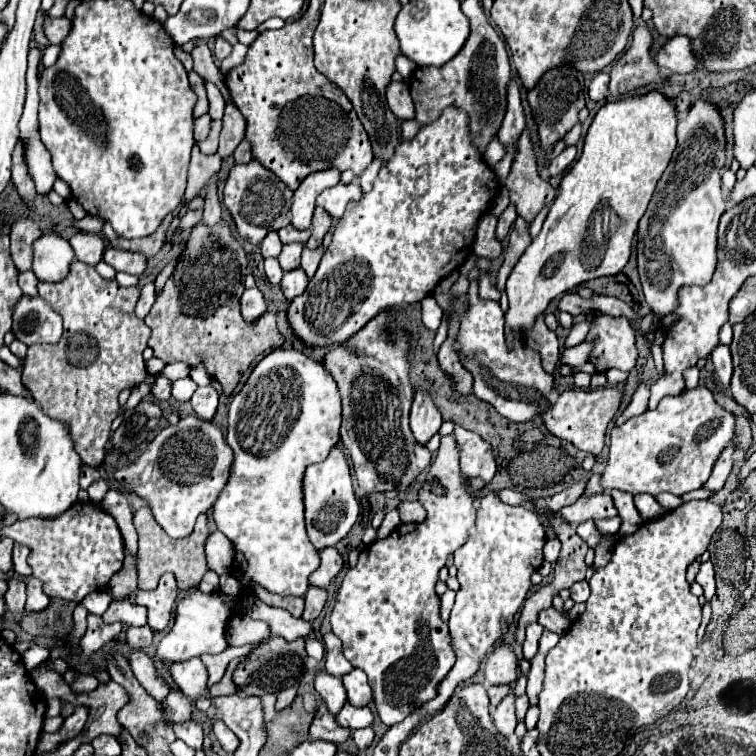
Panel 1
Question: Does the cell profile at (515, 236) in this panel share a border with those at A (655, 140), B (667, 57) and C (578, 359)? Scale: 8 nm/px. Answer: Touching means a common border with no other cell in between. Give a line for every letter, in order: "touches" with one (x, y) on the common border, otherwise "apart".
A: touches (509, 275)
B: apart
C: apart

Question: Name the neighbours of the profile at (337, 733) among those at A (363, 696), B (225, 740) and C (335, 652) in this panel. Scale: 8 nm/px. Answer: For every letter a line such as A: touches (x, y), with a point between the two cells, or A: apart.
A: apart
B: apart
C: apart

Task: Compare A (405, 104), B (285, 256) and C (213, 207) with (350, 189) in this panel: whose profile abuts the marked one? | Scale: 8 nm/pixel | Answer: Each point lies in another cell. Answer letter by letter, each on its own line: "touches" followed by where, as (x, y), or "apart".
A: apart
B: apart
C: apart

